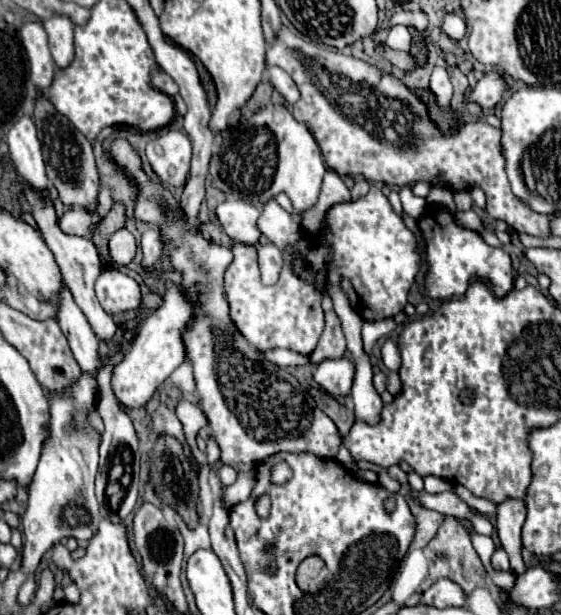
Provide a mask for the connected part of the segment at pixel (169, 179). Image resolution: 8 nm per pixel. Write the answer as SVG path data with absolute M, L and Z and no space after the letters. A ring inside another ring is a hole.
M169 130L159 138L149 140L147 160L159 180L167 186L183 186L189 174L191 140L185 132Z

